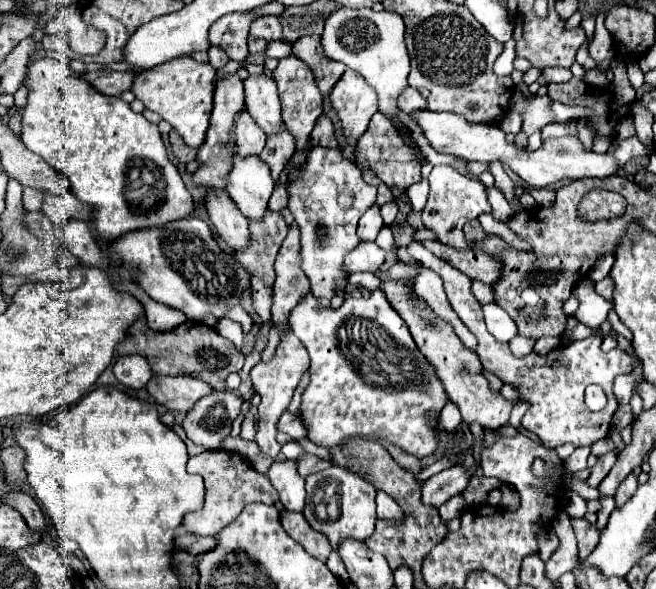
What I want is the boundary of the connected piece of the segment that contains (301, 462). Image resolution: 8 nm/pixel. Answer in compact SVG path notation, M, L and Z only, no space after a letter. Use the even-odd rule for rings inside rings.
M304 452L300 458L298 458L298 474L302 476L302 478L306 478L306 476L310 476L310 474L314 474L314 472L320 472L320 470L324 470L326 466L330 466L330 462L328 460L322 460L322 458L318 458L318 456L314 456L314 454L308 454L308 452Z

